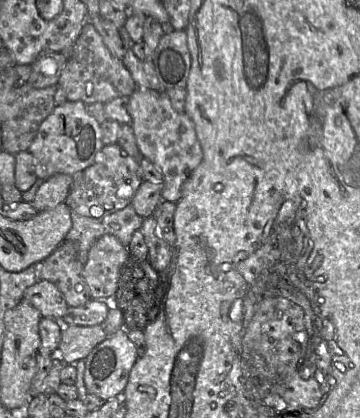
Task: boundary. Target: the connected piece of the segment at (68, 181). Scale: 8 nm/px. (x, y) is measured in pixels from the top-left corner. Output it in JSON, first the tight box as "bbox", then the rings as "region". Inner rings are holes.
{"bbox":[32,174,73,211],"region":[[[55,174],[46,179],[39,187],[32,201],[38,211],[46,211],[65,202],[73,183],[73,176],[68,174]]]}

